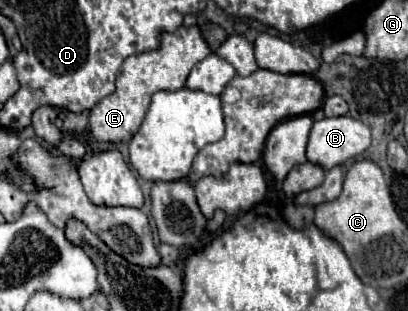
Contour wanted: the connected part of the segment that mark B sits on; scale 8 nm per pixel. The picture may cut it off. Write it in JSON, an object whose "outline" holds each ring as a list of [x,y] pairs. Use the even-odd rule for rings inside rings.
{"outline":[[[351,116],[321,118],[311,126],[307,144],[307,162],[331,170],[353,156],[363,154],[371,144],[371,130]]]}

